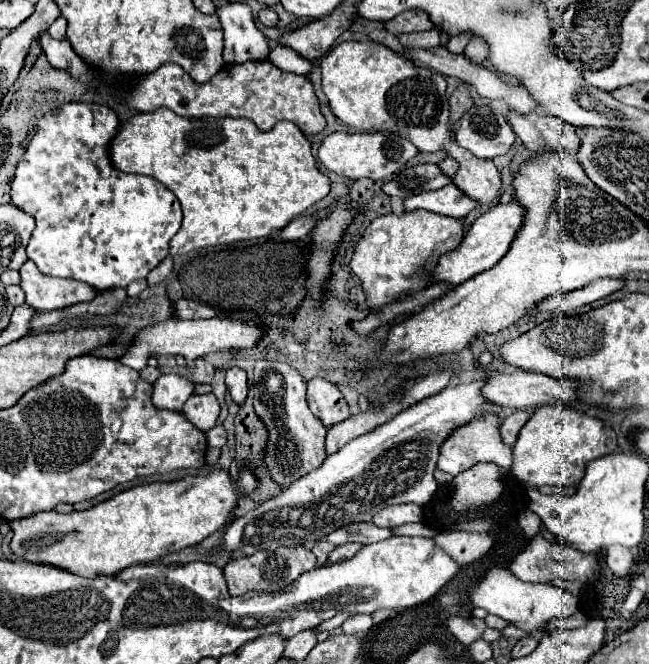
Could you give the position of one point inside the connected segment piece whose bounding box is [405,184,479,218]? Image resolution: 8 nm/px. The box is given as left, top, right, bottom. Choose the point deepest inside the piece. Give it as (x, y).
(450, 201)

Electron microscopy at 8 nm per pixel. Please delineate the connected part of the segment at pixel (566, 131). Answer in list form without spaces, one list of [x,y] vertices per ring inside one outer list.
[[[509,110],[505,116],[517,138],[531,152],[537,154],[543,148],[559,148],[559,144],[565,144],[565,150],[569,154],[577,154],[579,132],[575,130],[575,126],[569,126],[565,120],[551,114],[541,114],[541,112],[519,114],[515,110]]]

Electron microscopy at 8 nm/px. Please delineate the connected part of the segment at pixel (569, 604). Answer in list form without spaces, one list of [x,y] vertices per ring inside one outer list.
[[[495,566],[493,570],[487,572],[487,576],[481,582],[471,586],[467,600],[473,606],[485,608],[489,614],[501,616],[509,624],[525,630],[529,636],[533,636],[537,632],[543,632],[547,622],[551,622],[555,618],[567,618],[567,616],[571,616],[579,610],[579,598],[575,598],[567,590],[557,588],[553,584],[521,582],[505,566]]]

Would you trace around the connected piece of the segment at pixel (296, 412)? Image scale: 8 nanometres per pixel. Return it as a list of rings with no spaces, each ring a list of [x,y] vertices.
[[[265,360],[265,374],[253,382],[253,408],[259,420],[265,424],[269,438],[265,446],[263,462],[271,474],[271,478],[281,486],[289,488],[295,480],[305,476],[307,472],[319,468],[327,458],[325,452],[325,436],[327,428],[321,424],[317,416],[307,406],[305,400],[305,380],[297,370],[293,370],[285,362],[267,362]]]

